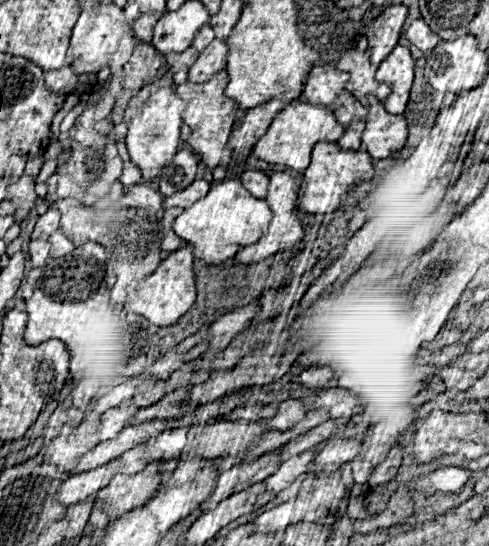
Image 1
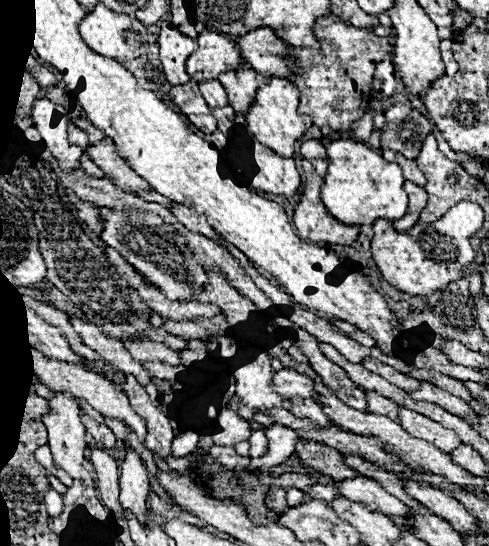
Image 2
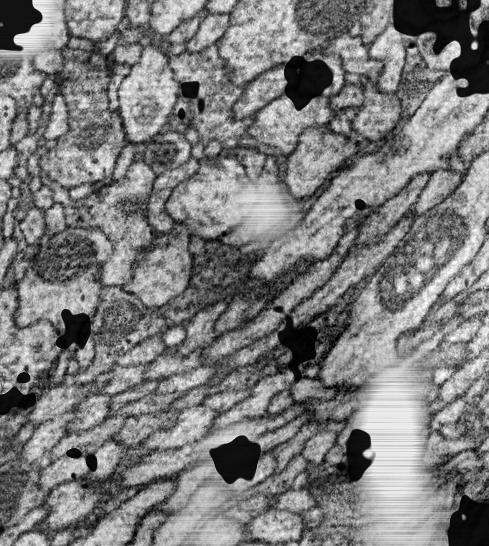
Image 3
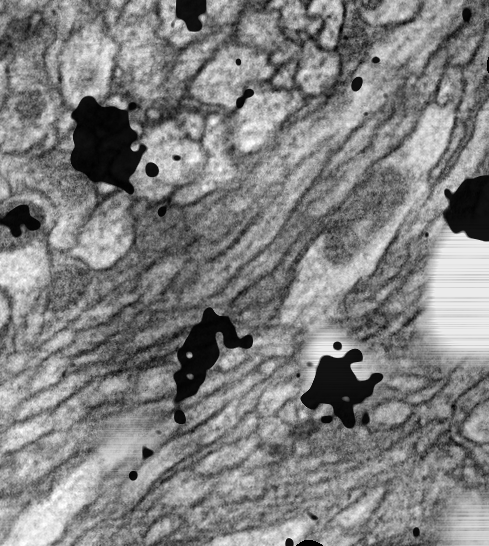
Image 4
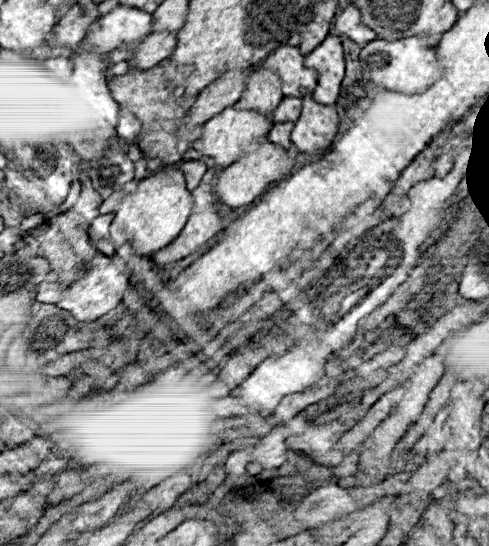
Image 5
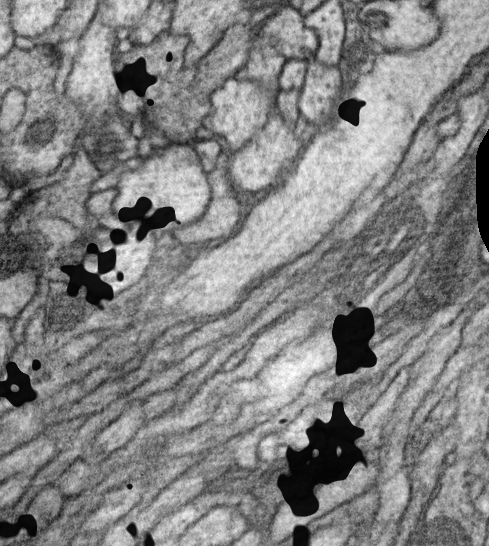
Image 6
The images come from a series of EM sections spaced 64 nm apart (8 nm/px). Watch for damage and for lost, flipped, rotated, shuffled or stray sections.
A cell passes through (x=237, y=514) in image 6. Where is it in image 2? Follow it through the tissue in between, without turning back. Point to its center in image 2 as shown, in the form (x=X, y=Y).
(x=312, y=520)

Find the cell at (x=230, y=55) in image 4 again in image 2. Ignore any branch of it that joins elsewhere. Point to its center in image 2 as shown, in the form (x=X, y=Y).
(x=275, y=122)

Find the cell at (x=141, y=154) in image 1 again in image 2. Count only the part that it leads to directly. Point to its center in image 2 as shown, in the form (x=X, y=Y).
(x=417, y=59)

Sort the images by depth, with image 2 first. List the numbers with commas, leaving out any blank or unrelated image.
2, 6, 5, 3, 4, 1

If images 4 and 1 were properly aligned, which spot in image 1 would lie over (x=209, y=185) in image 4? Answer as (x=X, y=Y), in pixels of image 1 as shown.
(x=273, y=244)

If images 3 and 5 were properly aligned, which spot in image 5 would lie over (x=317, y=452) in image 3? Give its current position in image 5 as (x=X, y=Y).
(x=241, y=463)

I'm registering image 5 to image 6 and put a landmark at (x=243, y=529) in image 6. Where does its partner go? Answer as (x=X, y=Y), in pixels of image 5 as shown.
(x=206, y=545)

